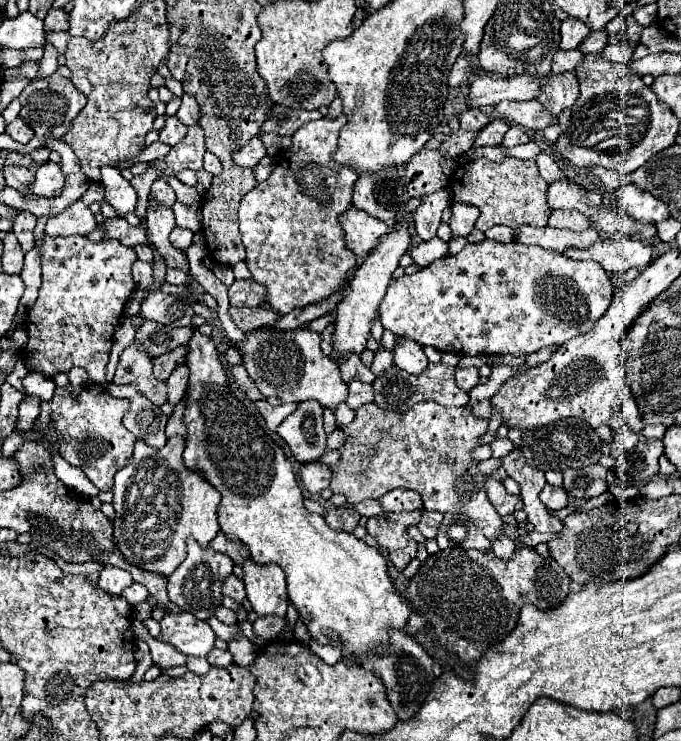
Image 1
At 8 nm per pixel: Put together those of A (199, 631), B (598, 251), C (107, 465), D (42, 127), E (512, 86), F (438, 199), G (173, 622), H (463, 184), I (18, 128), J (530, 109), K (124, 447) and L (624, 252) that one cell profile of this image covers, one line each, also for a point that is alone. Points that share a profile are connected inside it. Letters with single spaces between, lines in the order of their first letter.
A G
B L
C K
D
E
F
H
I
J

